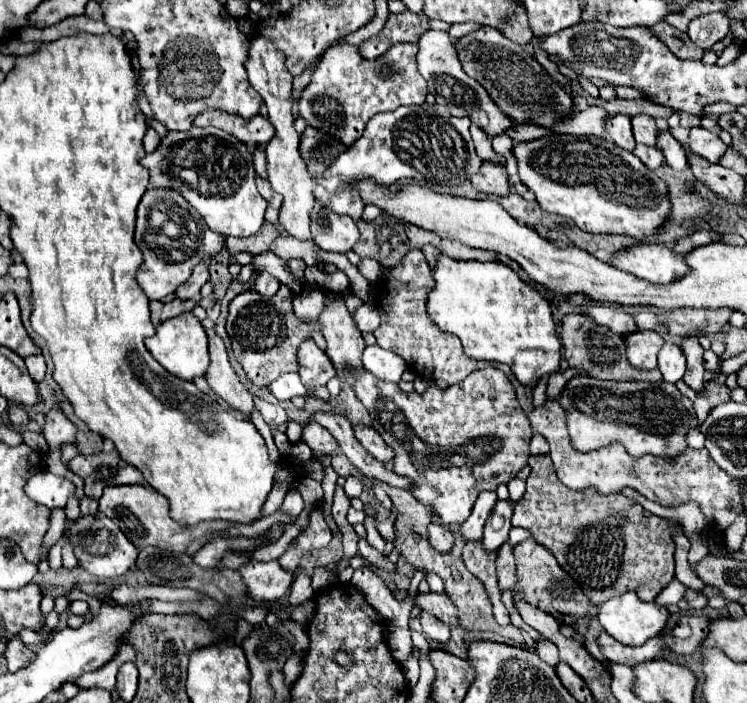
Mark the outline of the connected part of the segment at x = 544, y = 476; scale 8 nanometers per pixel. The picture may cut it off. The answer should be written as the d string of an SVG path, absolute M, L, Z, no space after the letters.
M549 455L529 457L529 467L531 475L527 477L527 491L523 499L515 503L511 525L527 529L537 543L547 547L555 555L557 563L561 563L561 569L565 569L581 585L591 603L599 605L611 599L613 595L623 595L627 591L635 591L641 601L655 601L659 591L673 579L675 569L673 531L681 523L647 513L639 503L625 497L623 493L601 495L593 489L573 491L565 487L557 479Z

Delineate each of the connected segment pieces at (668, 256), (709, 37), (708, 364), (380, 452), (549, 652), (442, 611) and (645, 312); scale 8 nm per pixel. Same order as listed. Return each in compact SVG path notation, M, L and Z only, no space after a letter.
M633 245L613 253L609 263L653 283L671 283L689 271L683 257L675 255L665 245Z
M707 13L707 15L695 17L689 23L687 33L698 47L708 51L727 35L727 31L729 31L729 19L723 17L723 13Z
M705 351L705 371L713 377L721 375L721 361L713 351Z
M353 427L355 429L355 437L359 439L359 443L381 463L389 463L395 457L395 451L381 439L381 435L373 429L373 427Z
M539 639L537 641L537 655L545 661L545 663L549 663L551 667L555 667L557 663L559 663L559 655L557 655L557 647L551 643L551 641L547 641L547 639Z
M419 593L415 597L415 607L419 607L421 611L433 613L437 619L447 623L449 627L459 625L457 607L451 603L447 593Z
M639 307L637 313L633 315L633 319L639 329L657 329L657 325L659 325L659 317L655 315L655 311L651 307Z

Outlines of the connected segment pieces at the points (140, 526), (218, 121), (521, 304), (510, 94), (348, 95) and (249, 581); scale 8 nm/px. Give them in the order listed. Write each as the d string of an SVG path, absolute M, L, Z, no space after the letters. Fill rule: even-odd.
M113 485L113 487L105 487L101 499L99 499L99 511L103 515L107 515L113 523L117 523L117 527L121 527L121 531L125 533L125 537L137 547L159 547L159 549L171 549L171 551L179 551L183 553L187 549L187 545L191 543L191 539L199 539L201 535L205 535L207 531L219 531L225 527L231 527L231 523L225 521L211 521L211 523L199 523L193 529L181 529L179 523L175 523L169 517L169 503L165 501L165 497L161 497L159 493L155 493L151 487L145 485Z
M217 109L201 113L193 125L199 125L199 127L213 125L217 129L229 131L245 145L265 145L275 135L275 127L271 125L271 121L267 117L255 115L253 119L243 119L239 115L229 115L225 111L217 111Z
M437 255L433 279L435 287L427 297L429 319L443 333L457 335L469 357L513 365L519 383L531 383L559 369L561 341L555 333L551 307L511 267L501 261L453 261Z
M483 27L475 33L461 37L457 47L463 71L477 79L493 97L493 101L507 115L513 115L513 119L517 119L519 123L531 121L543 127L551 127L571 113L571 97L559 87L559 83L551 81L549 73L537 63L535 57L527 55L525 47L509 41L501 31L493 27Z
M397 43L385 55L367 61L359 55L353 45L333 45L325 55L319 67L313 73L311 83L305 87L299 99L299 115L319 131L325 131L337 137L347 147L353 145L363 135L367 121L383 111L393 111L401 105L421 105L425 103L427 83L417 71L417 45L415 43ZM389 65L389 77L381 75L381 67Z
M253 561L241 567L241 577L245 579L249 595L257 601L281 599L293 583L293 573L285 571L277 561Z

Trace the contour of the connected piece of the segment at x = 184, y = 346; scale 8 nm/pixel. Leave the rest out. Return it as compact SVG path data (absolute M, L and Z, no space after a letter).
M181 313L179 317L173 317L169 321L163 321L157 329L155 335L145 339L145 347L149 353L175 377L193 381L195 377L205 375L209 367L209 351L207 351L207 333L201 327L199 319L193 313Z

